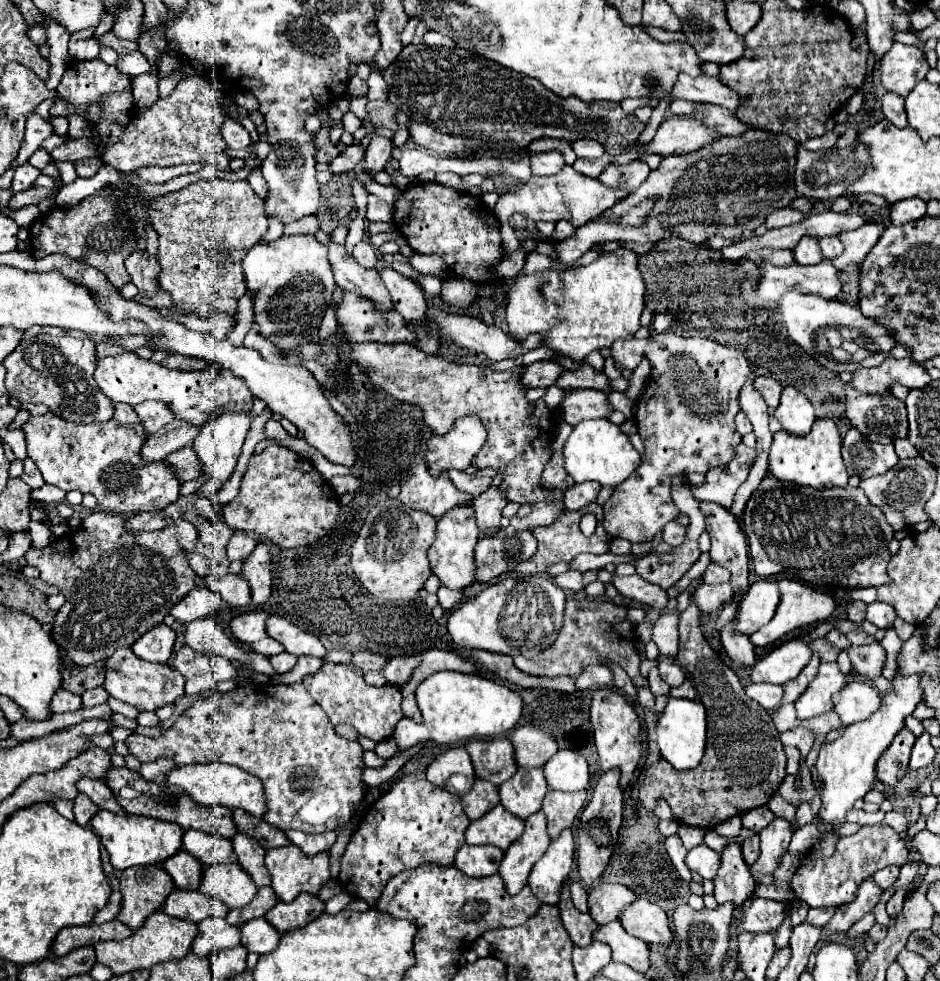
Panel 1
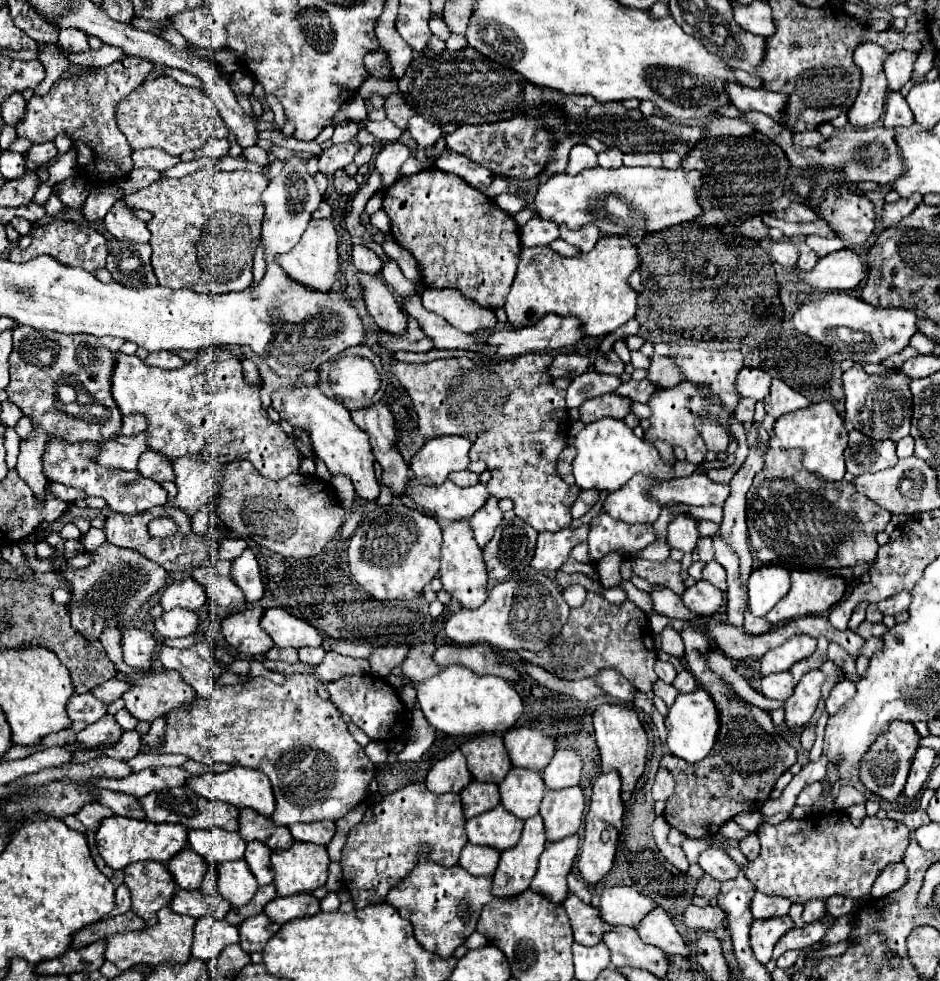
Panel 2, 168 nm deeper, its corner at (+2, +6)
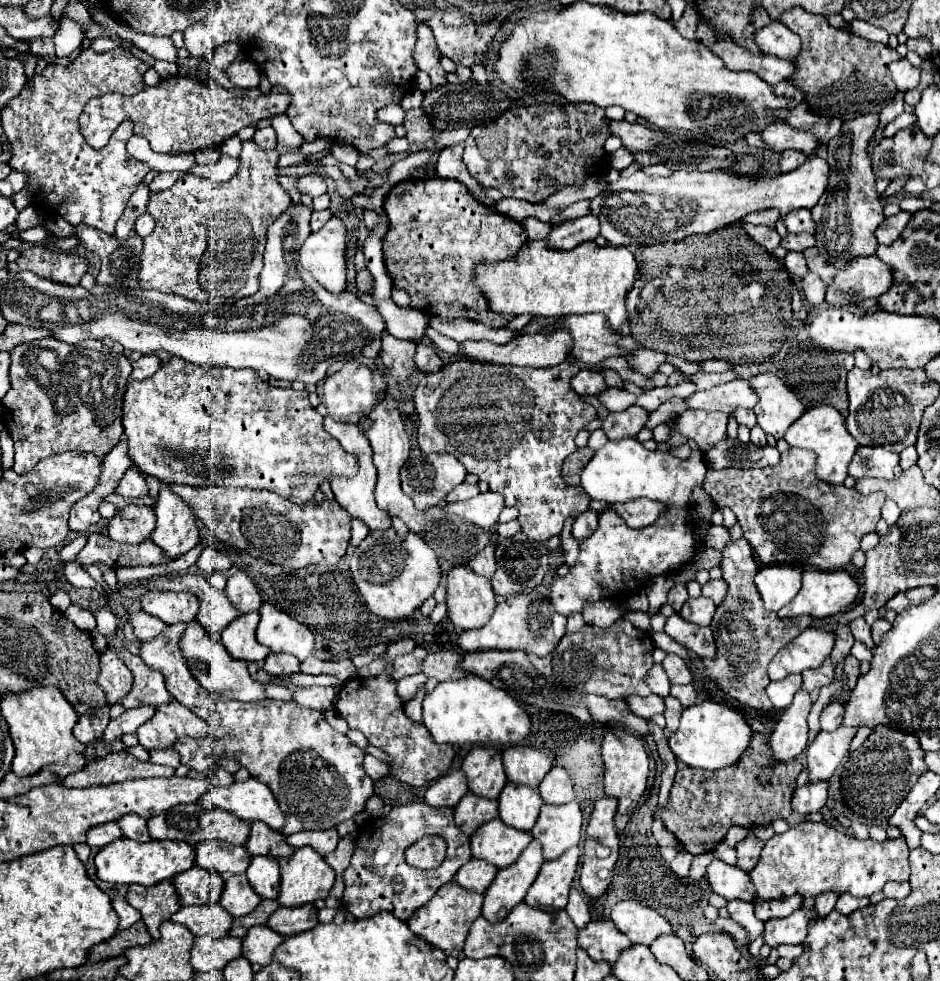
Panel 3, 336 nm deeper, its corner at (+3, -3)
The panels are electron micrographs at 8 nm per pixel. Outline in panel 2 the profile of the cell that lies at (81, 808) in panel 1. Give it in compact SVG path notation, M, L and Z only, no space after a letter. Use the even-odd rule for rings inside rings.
M94 802L94 804L86 804L86 808L82 808L82 812L78 812L76 818L86 826L86 830L96 832L98 822L100 822L102 818L112 816L112 814L114 814L114 812L112 812L110 808L106 808L106 806L102 806L102 804Z

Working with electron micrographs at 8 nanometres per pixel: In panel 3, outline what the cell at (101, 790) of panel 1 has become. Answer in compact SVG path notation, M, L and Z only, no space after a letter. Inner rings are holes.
M125 815L119 821L119 827L123 831L123 837L127 837L127 839L133 839L137 843L151 841L149 831L147 831L147 821L141 819L141 817L137 817L137 815Z

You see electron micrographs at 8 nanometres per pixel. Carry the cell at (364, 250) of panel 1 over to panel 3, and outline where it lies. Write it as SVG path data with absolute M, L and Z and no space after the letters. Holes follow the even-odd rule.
M361 271L361 273L357 273L357 289L361 291L361 293L371 293L373 291L373 277L371 277L371 273L369 271Z

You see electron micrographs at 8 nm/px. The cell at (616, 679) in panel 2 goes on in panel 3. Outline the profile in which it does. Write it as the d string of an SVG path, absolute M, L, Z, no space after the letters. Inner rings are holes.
M633 695L633 697L627 699L627 703L629 703L629 707L631 707L631 711L633 711L635 715L645 717L645 719L653 717L655 713L663 713L663 711L665 711L665 703L663 703L663 699L657 697L657 695L647 695L647 697L637 697L637 695Z

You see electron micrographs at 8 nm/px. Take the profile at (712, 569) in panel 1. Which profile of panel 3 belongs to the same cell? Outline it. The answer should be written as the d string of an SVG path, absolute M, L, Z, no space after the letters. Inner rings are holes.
M709 579L709 581L703 585L703 595L709 597L709 599L713 599L715 605L719 605L719 603L725 599L725 595L727 595L727 583L725 583L723 579L719 579L719 581Z

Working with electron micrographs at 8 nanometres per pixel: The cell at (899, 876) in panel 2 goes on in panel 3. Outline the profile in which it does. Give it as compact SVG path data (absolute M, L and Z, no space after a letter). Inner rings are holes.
M889 881L885 887L883 887L883 893L885 897L893 897L893 899L905 899L909 895L911 887L909 887L909 881L905 883L895 883L895 881Z

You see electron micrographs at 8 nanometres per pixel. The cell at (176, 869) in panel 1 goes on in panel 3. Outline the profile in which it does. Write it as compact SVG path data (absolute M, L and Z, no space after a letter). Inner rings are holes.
M193 865L193 869L179 873L173 879L173 885L179 893L181 905L205 905L213 891L223 887L223 879L217 873L209 873L209 869L201 869L201 865Z

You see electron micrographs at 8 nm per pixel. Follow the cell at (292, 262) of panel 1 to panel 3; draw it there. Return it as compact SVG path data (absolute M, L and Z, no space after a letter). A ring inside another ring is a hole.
M331 217L323 229L311 233L301 247L301 265L331 293L345 291L347 283L347 229L341 219Z

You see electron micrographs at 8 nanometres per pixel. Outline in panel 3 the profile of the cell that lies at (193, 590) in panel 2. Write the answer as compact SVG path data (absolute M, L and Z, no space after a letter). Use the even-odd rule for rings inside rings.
M145 591L141 595L141 607L149 615L155 615L161 621L165 621L167 625L171 625L171 623L179 623L179 621L189 623L191 619L195 619L197 609L199 609L199 601L193 593Z

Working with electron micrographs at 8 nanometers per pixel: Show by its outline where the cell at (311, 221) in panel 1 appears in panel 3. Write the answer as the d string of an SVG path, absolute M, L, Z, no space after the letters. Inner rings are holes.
M313 209L313 213L311 213L311 231L319 231L325 225L325 221L329 221L329 219L331 219L329 209L325 209L325 211L315 211Z

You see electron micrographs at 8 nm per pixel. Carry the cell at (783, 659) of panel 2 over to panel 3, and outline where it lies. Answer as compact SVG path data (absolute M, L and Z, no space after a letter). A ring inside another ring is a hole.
M809 627L773 657L769 665L769 677L777 681L785 679L791 673L817 669L831 655L833 645L835 645L835 633Z

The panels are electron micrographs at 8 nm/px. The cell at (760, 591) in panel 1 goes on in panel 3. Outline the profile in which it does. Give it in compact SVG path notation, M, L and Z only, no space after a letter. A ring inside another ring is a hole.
M769 565L755 575L755 585L765 603L765 611L779 611L801 589L801 569L791 565Z

